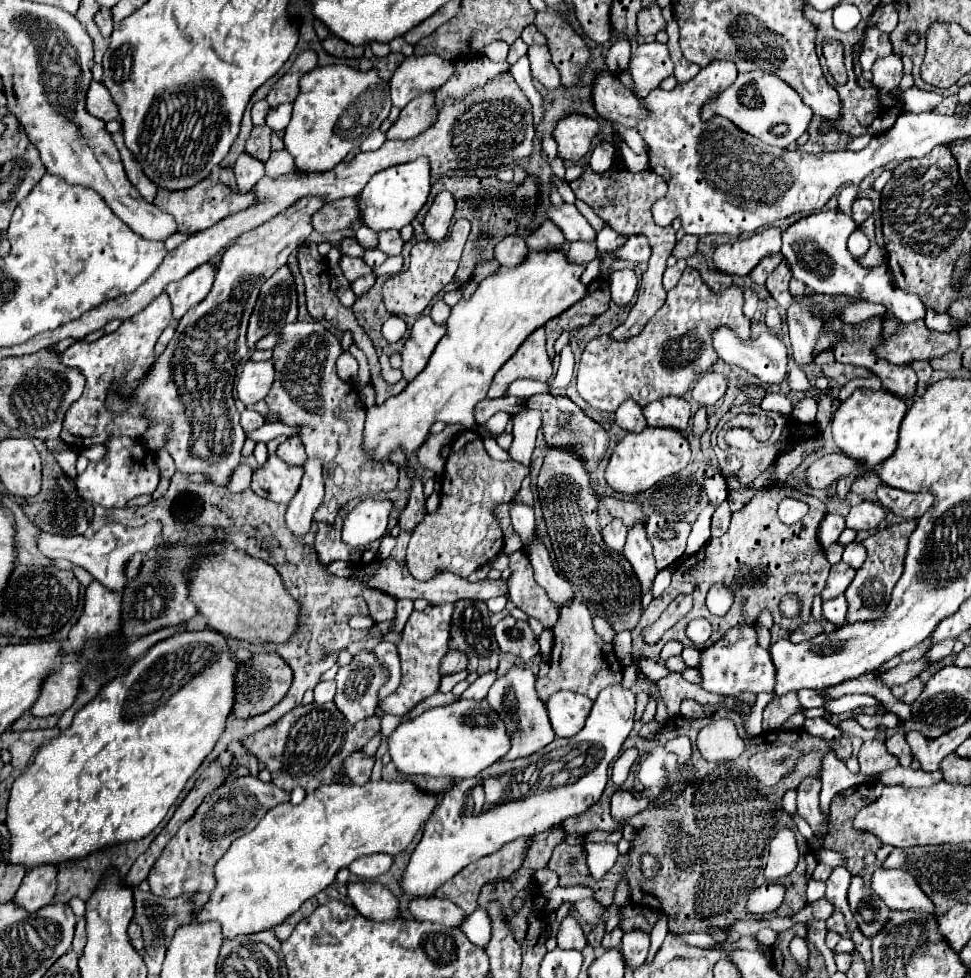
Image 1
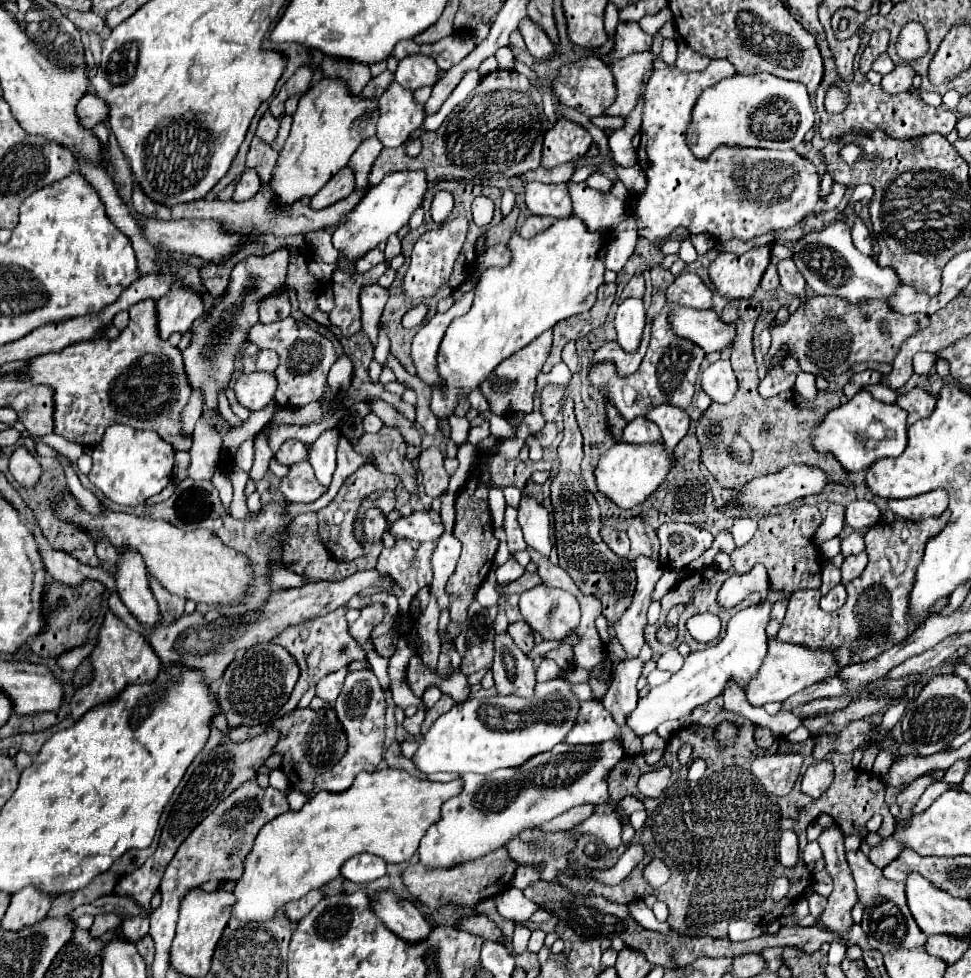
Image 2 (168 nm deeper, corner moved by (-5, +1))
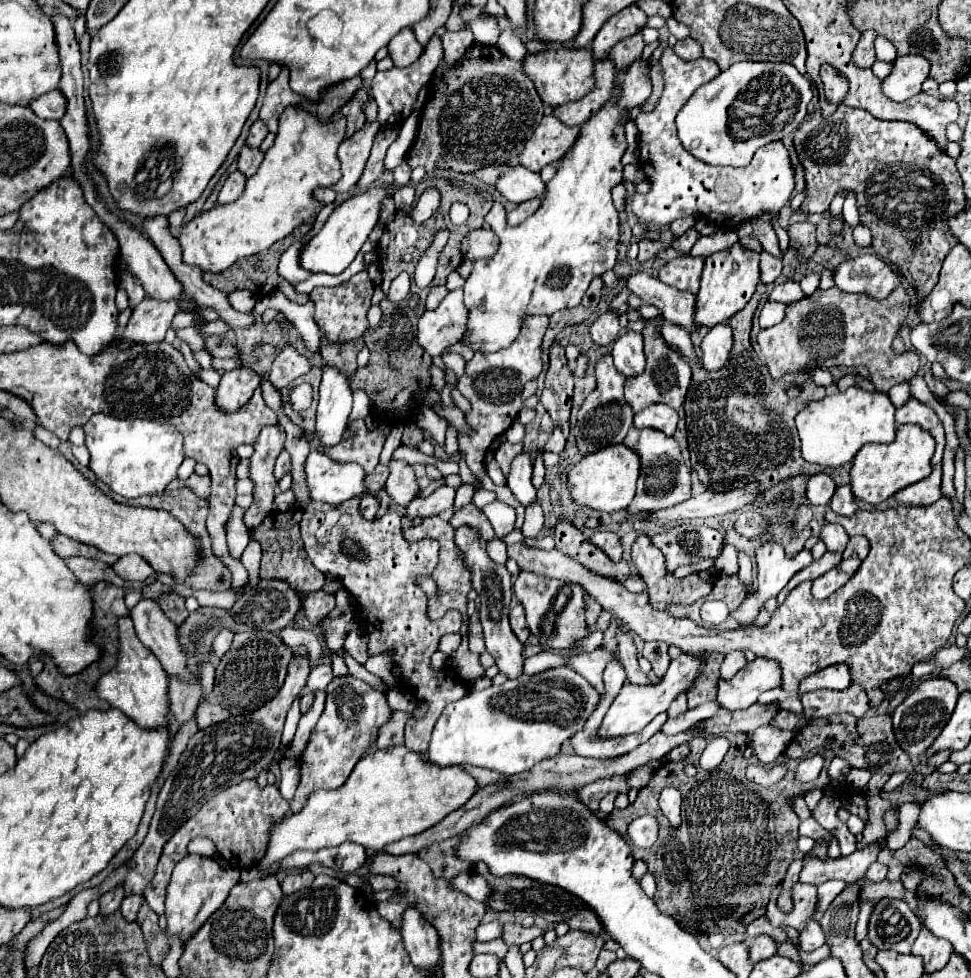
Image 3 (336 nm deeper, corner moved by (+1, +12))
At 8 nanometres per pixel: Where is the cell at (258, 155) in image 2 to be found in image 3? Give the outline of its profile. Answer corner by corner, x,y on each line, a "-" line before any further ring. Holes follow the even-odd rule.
244,145
240,151
240,157
238,157
238,169
244,171
246,177
252,177
258,171
262,159
264,159
264,153
260,149

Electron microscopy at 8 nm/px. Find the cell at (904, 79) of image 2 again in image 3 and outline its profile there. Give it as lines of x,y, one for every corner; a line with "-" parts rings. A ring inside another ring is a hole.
920,55
896,57
890,75
882,81
882,91
894,101
906,101
920,91
928,71
928,61

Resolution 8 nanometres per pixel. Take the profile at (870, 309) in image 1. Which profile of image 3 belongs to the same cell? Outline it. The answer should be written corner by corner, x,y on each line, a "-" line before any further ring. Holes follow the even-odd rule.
748,221
748,223
742,223
740,227
736,227
736,231
738,231
738,237
746,237
746,235
756,237
762,243
764,251
768,251
770,255
782,259
782,251
778,247
778,237
776,237
774,229
768,223
752,223
752,221

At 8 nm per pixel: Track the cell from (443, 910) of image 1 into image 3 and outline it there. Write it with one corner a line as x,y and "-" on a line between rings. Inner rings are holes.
504,923
502,929
502,939
508,945
522,945
526,941
532,941
534,937
542,935
544,931
540,927
524,927
524,925
516,925
516,923

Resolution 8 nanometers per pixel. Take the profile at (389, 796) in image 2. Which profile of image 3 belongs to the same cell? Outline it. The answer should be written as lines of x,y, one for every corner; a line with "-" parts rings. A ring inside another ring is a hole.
390,747
390,749
380,749
372,755
364,755
360,763
356,763
354,771
350,773
348,781
332,791
314,791
302,811
286,815
278,823
272,825
270,829
270,839
266,845
266,851
262,859
256,863
258,871
264,871
270,875
270,867
284,857
292,855
294,851
320,851
324,847
334,847
344,841
356,841
366,849
372,851
382,851
386,845
400,841
410,835
418,835
426,831
428,827
436,825
440,819
444,819
448,813
456,811
466,803
466,799
472,797
476,791
476,779
468,775
462,767
438,767
432,763
424,763
420,753
410,751
406,747

